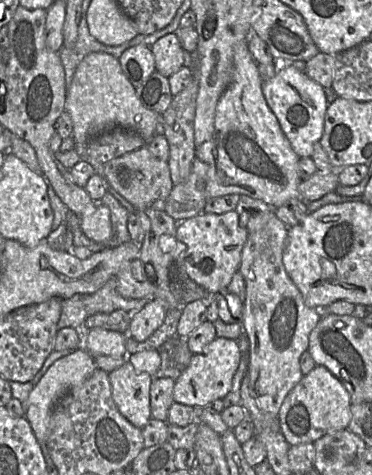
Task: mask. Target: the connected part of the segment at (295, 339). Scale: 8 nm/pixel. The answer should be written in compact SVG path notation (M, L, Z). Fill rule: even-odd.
M275 214L271 216L261 229L248 233L239 266L246 287L242 324L249 338L250 391L259 409L276 415L287 394L303 377L299 359L308 350L309 335L321 318L319 309L304 303L285 270L282 257L287 233L288 227Z

